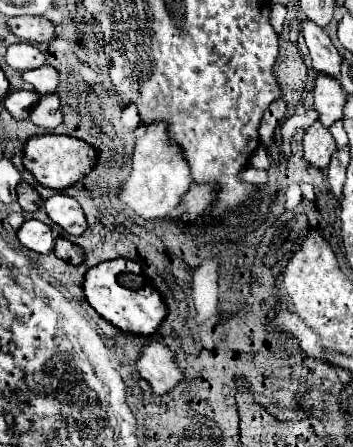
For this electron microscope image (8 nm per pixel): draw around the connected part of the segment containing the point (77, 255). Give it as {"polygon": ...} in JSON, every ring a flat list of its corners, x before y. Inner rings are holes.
{"polygon":[[58,237,56,243,54,243,54,255,72,263,72,265,80,265,84,261,82,249,76,247,74,243,70,243,68,239,62,239,62,237]]}

